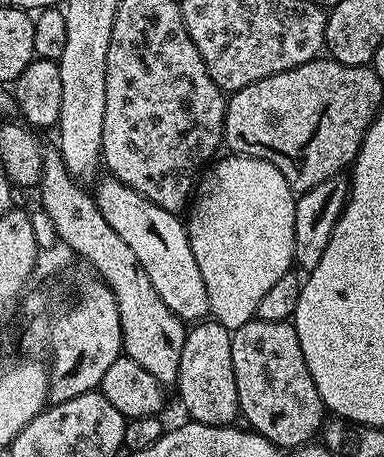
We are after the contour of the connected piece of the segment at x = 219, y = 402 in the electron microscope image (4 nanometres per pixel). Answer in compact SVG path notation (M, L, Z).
M200 320L190 327L185 336L185 348L181 348L181 368L177 391L183 406L187 409L186 417L192 422L206 426L230 426L240 417L237 400L237 380L233 376L233 352L231 351L232 331L214 320Z

